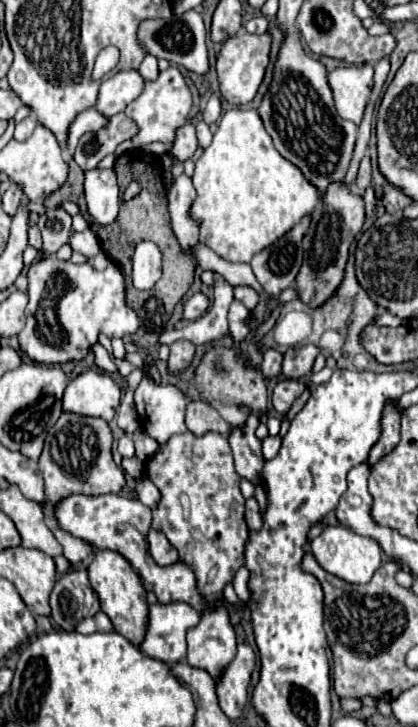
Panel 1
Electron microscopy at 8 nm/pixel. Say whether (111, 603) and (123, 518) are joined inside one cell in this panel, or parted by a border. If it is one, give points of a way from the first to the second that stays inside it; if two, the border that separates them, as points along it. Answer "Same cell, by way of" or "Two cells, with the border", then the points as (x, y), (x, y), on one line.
Two cells, with the border (94, 553), (98, 551), (115, 551), (120, 553), (136, 570), (147, 592)

